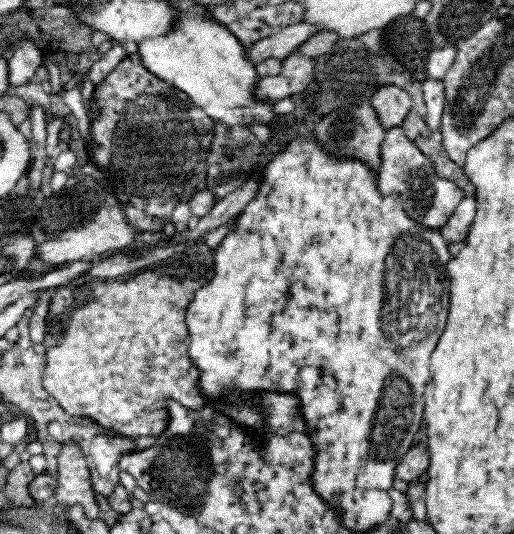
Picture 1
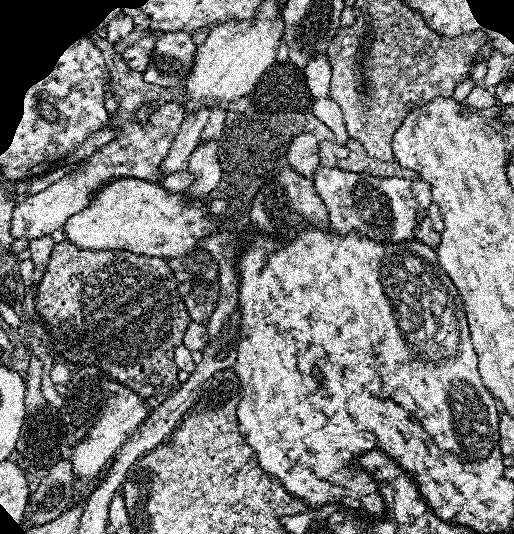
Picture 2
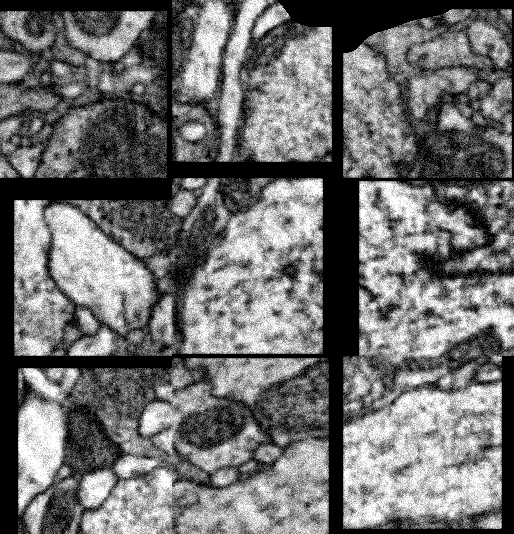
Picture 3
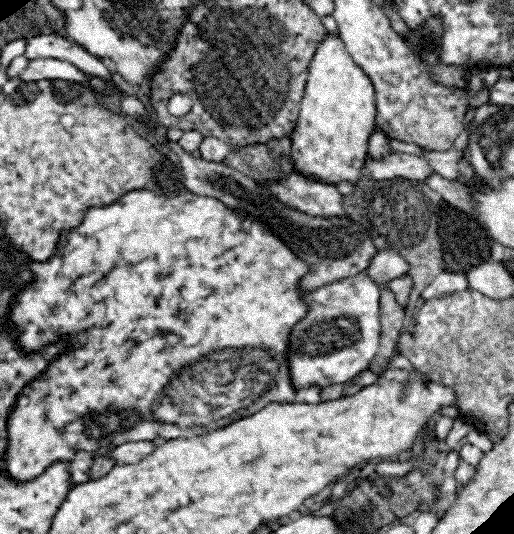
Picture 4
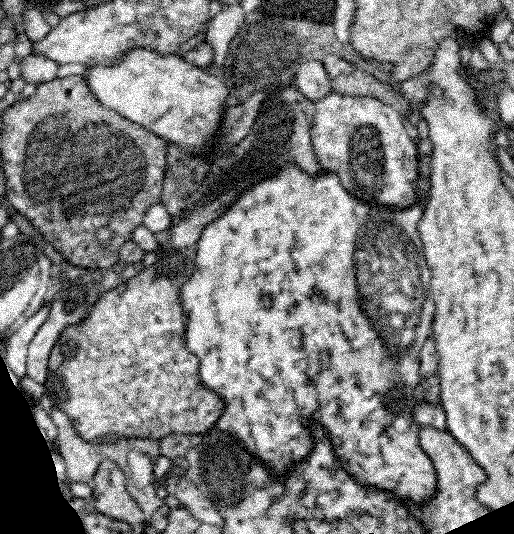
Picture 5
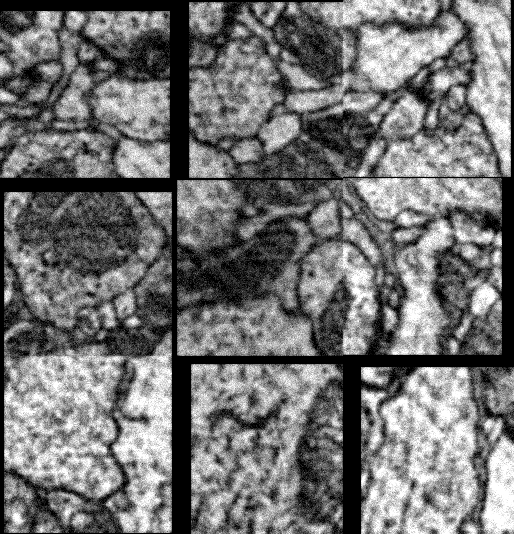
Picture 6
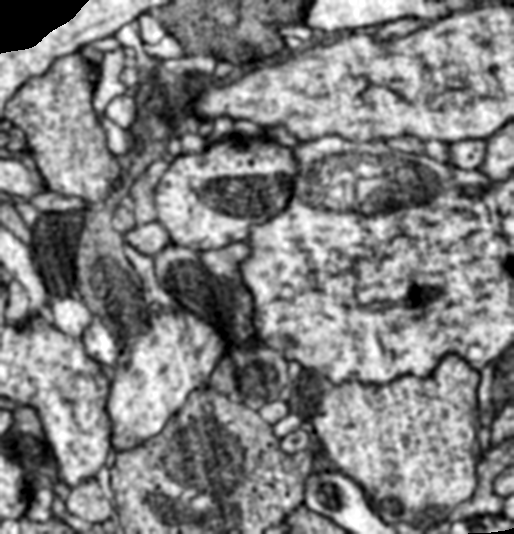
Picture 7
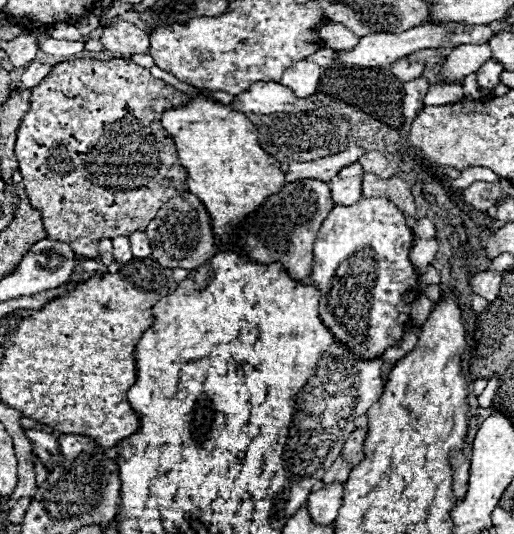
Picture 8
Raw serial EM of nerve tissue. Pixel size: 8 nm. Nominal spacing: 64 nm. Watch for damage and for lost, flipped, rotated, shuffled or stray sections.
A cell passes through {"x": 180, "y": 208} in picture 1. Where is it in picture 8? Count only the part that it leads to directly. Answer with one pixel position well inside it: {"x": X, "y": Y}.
{"x": 122, "y": 250}

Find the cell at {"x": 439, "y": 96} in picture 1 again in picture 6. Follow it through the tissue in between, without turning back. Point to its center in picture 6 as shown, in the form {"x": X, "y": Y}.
{"x": 372, "y": 158}

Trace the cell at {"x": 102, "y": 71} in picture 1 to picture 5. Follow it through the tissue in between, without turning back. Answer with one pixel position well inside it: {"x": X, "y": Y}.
{"x": 35, "y": 70}

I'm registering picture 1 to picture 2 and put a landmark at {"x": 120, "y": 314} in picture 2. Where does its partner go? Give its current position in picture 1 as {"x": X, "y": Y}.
{"x": 149, "y": 148}

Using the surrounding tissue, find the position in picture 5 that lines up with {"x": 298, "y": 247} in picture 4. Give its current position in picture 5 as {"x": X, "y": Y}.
{"x": 272, "y": 156}

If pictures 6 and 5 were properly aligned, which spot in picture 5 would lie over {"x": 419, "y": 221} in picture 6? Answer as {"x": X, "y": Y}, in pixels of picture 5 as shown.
{"x": 418, "y": 48}

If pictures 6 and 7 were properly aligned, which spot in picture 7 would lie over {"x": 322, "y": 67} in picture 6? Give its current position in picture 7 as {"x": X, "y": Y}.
{"x": 0, "y": 296}

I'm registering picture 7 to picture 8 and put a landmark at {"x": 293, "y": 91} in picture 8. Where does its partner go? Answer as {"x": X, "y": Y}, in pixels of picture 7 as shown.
{"x": 83, "y": 320}

